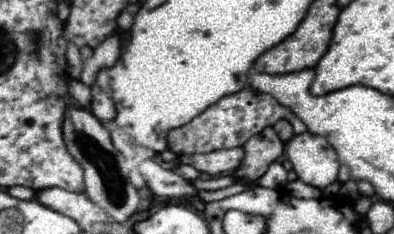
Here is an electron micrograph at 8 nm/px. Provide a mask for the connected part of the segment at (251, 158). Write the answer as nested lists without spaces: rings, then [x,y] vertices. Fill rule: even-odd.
[[[265,128],[245,144],[245,158],[235,176],[239,180],[257,180],[281,154],[283,142],[279,140],[273,128]]]

